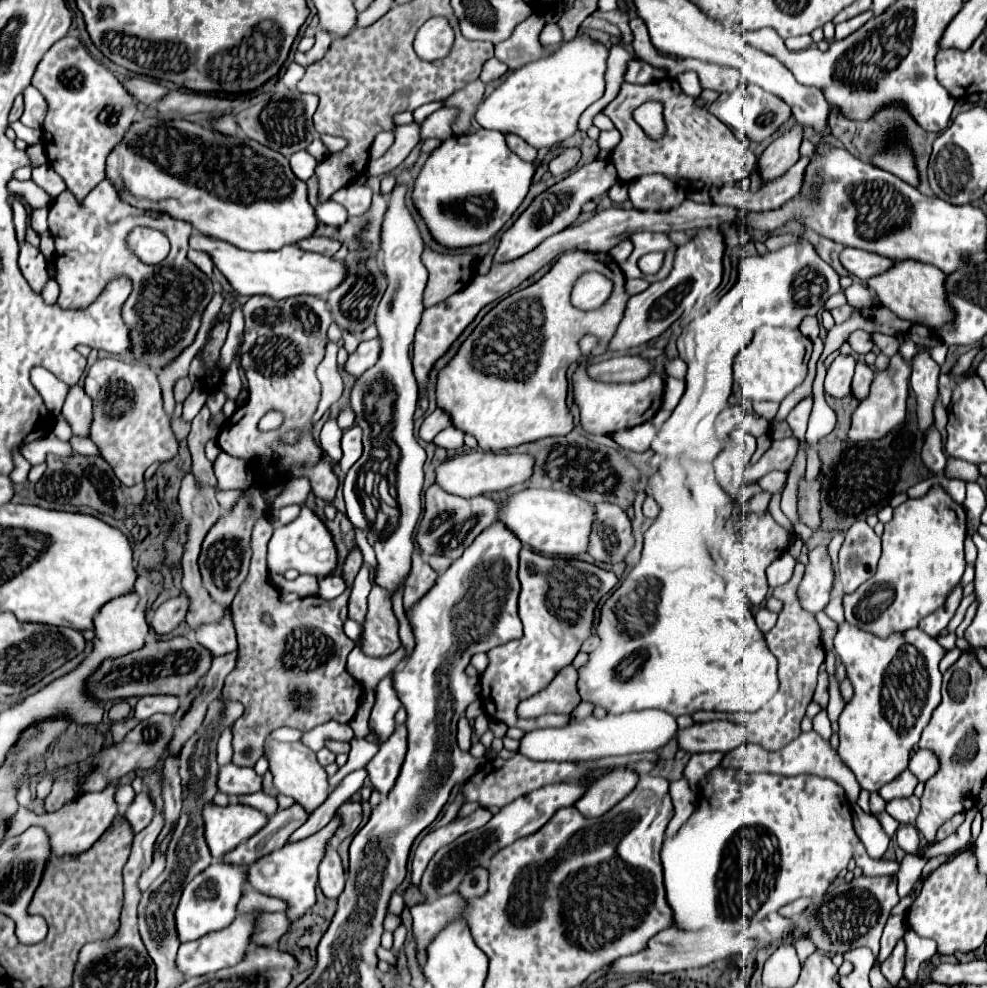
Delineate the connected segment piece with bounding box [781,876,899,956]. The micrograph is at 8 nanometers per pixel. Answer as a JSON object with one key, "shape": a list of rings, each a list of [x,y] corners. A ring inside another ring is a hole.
{"shape":[[[859,876],[859,878],[853,878],[851,882],[839,882],[831,886],[831,894],[827,894],[825,898],[815,908],[807,906],[799,916],[793,918],[795,928],[781,944],[795,944],[795,940],[805,934],[811,938],[811,942],[819,950],[827,954],[845,954],[851,948],[867,946],[877,956],[879,938],[889,918],[889,912],[899,902],[897,878]]]}

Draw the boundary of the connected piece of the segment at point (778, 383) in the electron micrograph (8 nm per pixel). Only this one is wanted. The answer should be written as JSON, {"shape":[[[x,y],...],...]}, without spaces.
{"shape":[[[763,326],[755,332],[753,340],[735,358],[735,380],[741,392],[751,402],[773,400],[781,402],[789,392],[793,392],[807,376],[807,362],[813,344],[799,330]]]}

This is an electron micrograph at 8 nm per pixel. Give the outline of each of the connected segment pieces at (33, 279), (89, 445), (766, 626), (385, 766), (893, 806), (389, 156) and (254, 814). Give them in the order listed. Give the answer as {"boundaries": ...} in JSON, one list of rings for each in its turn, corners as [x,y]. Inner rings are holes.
{"boundaries":[[[[21,242],[21,252],[19,252],[19,268],[29,282],[29,286],[39,294],[45,282],[49,280],[47,276],[47,262],[45,256],[37,246],[31,246],[29,242]]],[[[71,436],[71,438],[69,438],[69,444],[71,444],[71,448],[73,448],[77,454],[87,454],[87,456],[97,456],[97,454],[99,454],[99,452],[95,450],[95,444],[93,444],[89,438]]],[[[761,608],[761,610],[755,614],[755,620],[757,620],[759,630],[761,630],[761,632],[767,632],[767,630],[771,630],[771,626],[775,626],[777,614],[775,614],[775,612],[769,612],[767,608]]],[[[401,724],[391,734],[391,738],[381,744],[375,758],[367,764],[367,772],[375,790],[379,790],[381,794],[387,794],[391,790],[395,778],[399,776],[405,752],[407,752],[407,728],[405,724]]],[[[909,796],[909,798],[899,798],[887,802],[885,808],[899,824],[915,824],[915,818],[919,814],[919,798]]],[[[411,122],[407,126],[395,126],[393,134],[395,142],[391,144],[391,148],[379,160],[371,160],[367,164],[367,176],[383,176],[397,168],[419,142],[419,124]]],[[[207,802],[201,810],[201,816],[205,824],[205,842],[217,860],[267,824],[265,814],[235,802],[227,804],[225,808]]]]}

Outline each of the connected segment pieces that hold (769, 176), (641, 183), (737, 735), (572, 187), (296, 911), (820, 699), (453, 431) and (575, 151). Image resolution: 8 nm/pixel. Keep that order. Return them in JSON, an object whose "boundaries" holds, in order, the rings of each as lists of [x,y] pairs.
{"boundaries":[[[[795,124],[787,132],[775,138],[759,158],[759,174],[763,184],[785,174],[799,160],[799,146],[803,142],[803,126]]],[[[649,174],[629,182],[629,200],[637,210],[671,210],[685,200],[685,192],[661,174]]],[[[715,720],[707,724],[693,724],[677,734],[679,746],[691,754],[695,752],[731,752],[745,742],[745,728],[735,722]]],[[[593,160],[591,164],[575,170],[573,174],[569,174],[567,178],[563,178],[561,182],[553,184],[551,188],[547,188],[543,194],[539,194],[531,206],[517,218],[517,222],[511,224],[511,228],[507,228],[501,236],[501,244],[493,256],[493,262],[503,264],[503,262],[511,262],[527,252],[531,252],[535,246],[539,246],[545,238],[565,230],[567,226],[571,226],[577,216],[581,214],[581,206],[597,196],[603,196],[605,192],[609,192],[609,188],[617,182],[617,174],[615,174],[615,166],[611,166],[609,160]]],[[[339,818],[331,820],[323,830],[319,830],[319,834],[313,834],[311,838],[305,838],[303,842],[285,844],[283,848],[273,850],[267,856],[247,866],[247,884],[251,884],[261,894],[283,900],[287,904],[287,918],[291,922],[301,918],[315,904],[317,866],[319,866],[319,858],[323,858],[323,842],[331,840],[335,826],[339,826]]],[[[819,672],[819,682],[817,682],[817,690],[815,690],[813,700],[821,708],[827,708],[827,702],[829,702],[829,676],[827,676],[827,672]]],[[[449,426],[445,430],[441,430],[437,436],[435,436],[435,444],[437,446],[443,446],[443,448],[449,448],[449,450],[461,450],[463,448],[463,436],[465,432],[457,430],[455,426]]],[[[565,148],[561,156],[557,156],[555,160],[549,162],[549,172],[553,176],[567,174],[567,172],[571,172],[577,166],[579,158],[581,158],[581,150],[579,148]]]]}

